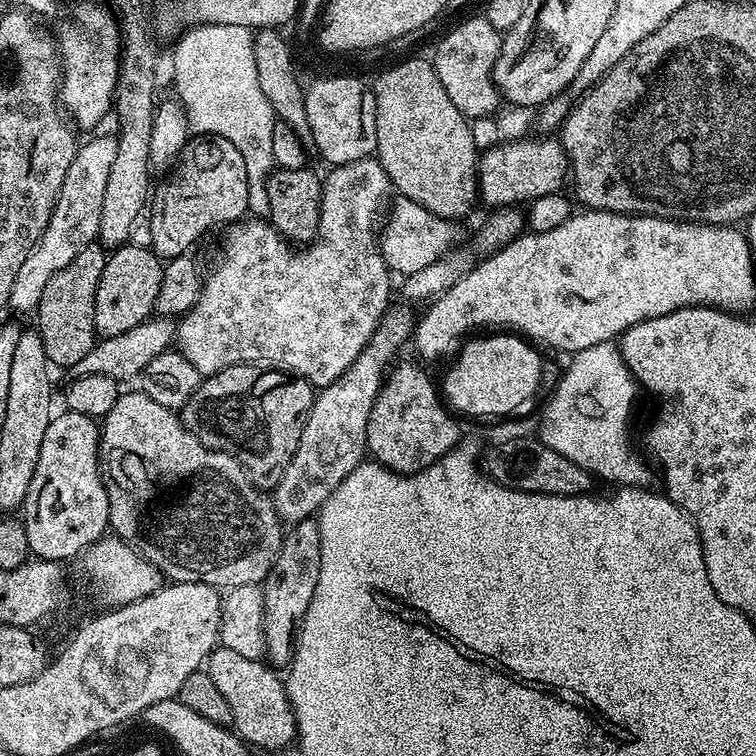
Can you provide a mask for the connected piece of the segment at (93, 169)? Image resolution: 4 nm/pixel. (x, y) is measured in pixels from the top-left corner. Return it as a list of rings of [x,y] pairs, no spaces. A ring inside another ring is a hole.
[[[115,135],[96,136],[77,147],[70,170],[66,170],[66,182],[62,182],[62,190],[50,214],[50,222],[14,278],[14,287],[10,290],[7,303],[9,309],[35,313],[40,305],[42,290],[46,290],[46,282],[50,282],[50,278],[54,278],[54,274],[63,270],[77,254],[86,250],[86,246],[97,243],[102,218],[102,194],[106,194],[106,178],[110,178],[110,166],[114,166],[116,141]]]

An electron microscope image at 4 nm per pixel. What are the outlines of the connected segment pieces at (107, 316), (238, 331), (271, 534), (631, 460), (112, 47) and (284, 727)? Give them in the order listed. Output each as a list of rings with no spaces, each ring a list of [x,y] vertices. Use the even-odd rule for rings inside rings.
[[[135,242],[121,244],[109,255],[106,270],[98,278],[98,294],[94,294],[94,322],[101,337],[126,334],[134,326],[145,323],[155,313],[158,288],[162,286],[164,264],[151,247]]]
[[[375,158],[350,162],[349,164],[337,164],[331,171],[332,173],[329,176],[325,175],[322,180],[324,193],[320,199],[320,231],[311,244],[297,250],[272,227],[271,223],[264,221],[263,224],[260,220],[250,220],[250,218],[239,219],[223,229],[224,249],[220,252],[220,265],[213,270],[212,277],[209,280],[207,277],[203,281],[196,304],[193,305],[190,311],[184,313],[176,329],[178,351],[199,370],[201,377],[212,376],[215,372],[221,372],[223,368],[229,368],[235,364],[247,364],[249,362],[260,362],[256,360],[265,360],[268,363],[265,365],[275,366],[293,377],[308,381],[309,384],[317,389],[321,389],[335,382],[352,365],[354,358],[358,358],[358,354],[362,354],[366,342],[370,342],[378,322],[390,307],[388,295],[392,292],[392,279],[394,279],[394,276],[387,262],[384,261],[384,256],[380,253],[378,229],[382,224],[380,208],[385,207],[384,209],[387,209],[389,207],[390,199],[388,200],[388,195],[393,195],[394,187],[386,170],[380,165],[380,161]]]
[[[128,390],[121,391],[118,402],[114,402],[114,406],[110,406],[110,410],[102,418],[102,423],[99,425],[100,429],[100,471],[104,478],[104,484],[108,487],[108,501],[110,502],[110,514],[108,515],[108,523],[111,531],[120,539],[125,540],[127,544],[132,545],[140,555],[145,556],[148,561],[159,570],[161,577],[167,578],[169,581],[177,584],[185,584],[186,582],[194,582],[195,584],[210,584],[217,590],[229,590],[238,586],[246,586],[247,584],[263,585],[264,581],[268,579],[270,570],[275,566],[276,559],[280,553],[280,545],[284,542],[286,535],[285,525],[282,523],[280,515],[276,513],[276,507],[272,504],[271,495],[265,489],[257,488],[256,483],[248,477],[248,472],[241,466],[240,461],[236,457],[231,456],[228,452],[223,452],[217,448],[207,448],[199,438],[184,425],[183,419],[173,409],[162,406],[158,402],[154,402],[154,398],[150,398],[143,392],[143,390],[135,390],[136,392],[128,392]]]
[[[615,343],[590,346],[581,352],[571,353],[568,369],[560,376],[560,385],[556,388],[556,397],[548,404],[548,413],[544,416],[542,439],[550,450],[558,450],[570,462],[578,462],[593,477],[613,480],[616,484],[640,484],[648,476],[648,468],[632,453],[628,445],[628,423],[632,420],[632,407],[636,404],[638,385],[632,371],[624,365],[624,359]]]
[[[84,4],[80,8],[81,25],[72,24],[58,35],[58,51],[62,57],[60,98],[77,129],[102,123],[104,115],[107,112],[109,115],[114,108],[116,80],[120,76],[122,31],[117,17],[111,14],[96,4]]]
[[[221,645],[209,653],[206,671],[230,706],[231,725],[245,743],[257,749],[278,750],[295,741],[296,719],[288,698],[287,685],[271,665],[261,659],[246,658]]]

